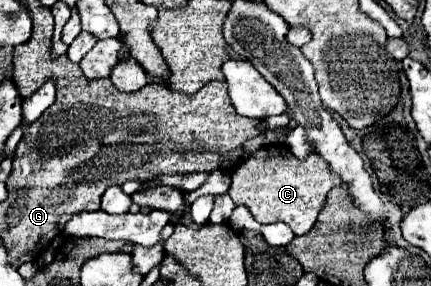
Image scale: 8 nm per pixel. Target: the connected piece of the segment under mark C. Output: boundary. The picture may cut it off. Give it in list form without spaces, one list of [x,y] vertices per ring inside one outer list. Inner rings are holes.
[[[290,152],[280,156],[252,154],[242,166],[232,172],[232,186],[228,194],[232,196],[234,204],[248,206],[260,224],[284,222],[296,236],[302,236],[314,226],[328,190],[338,184],[338,176],[326,170],[326,162],[316,154],[306,156],[304,160],[296,158]]]

